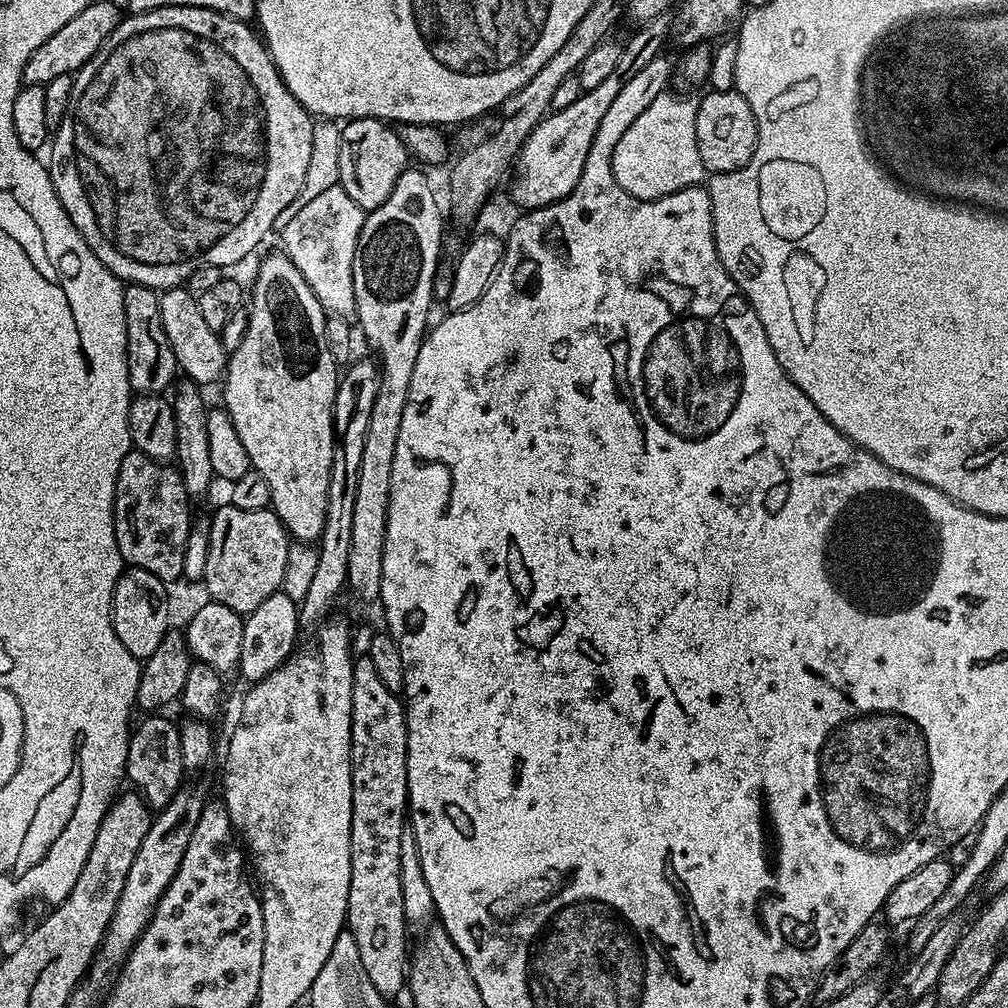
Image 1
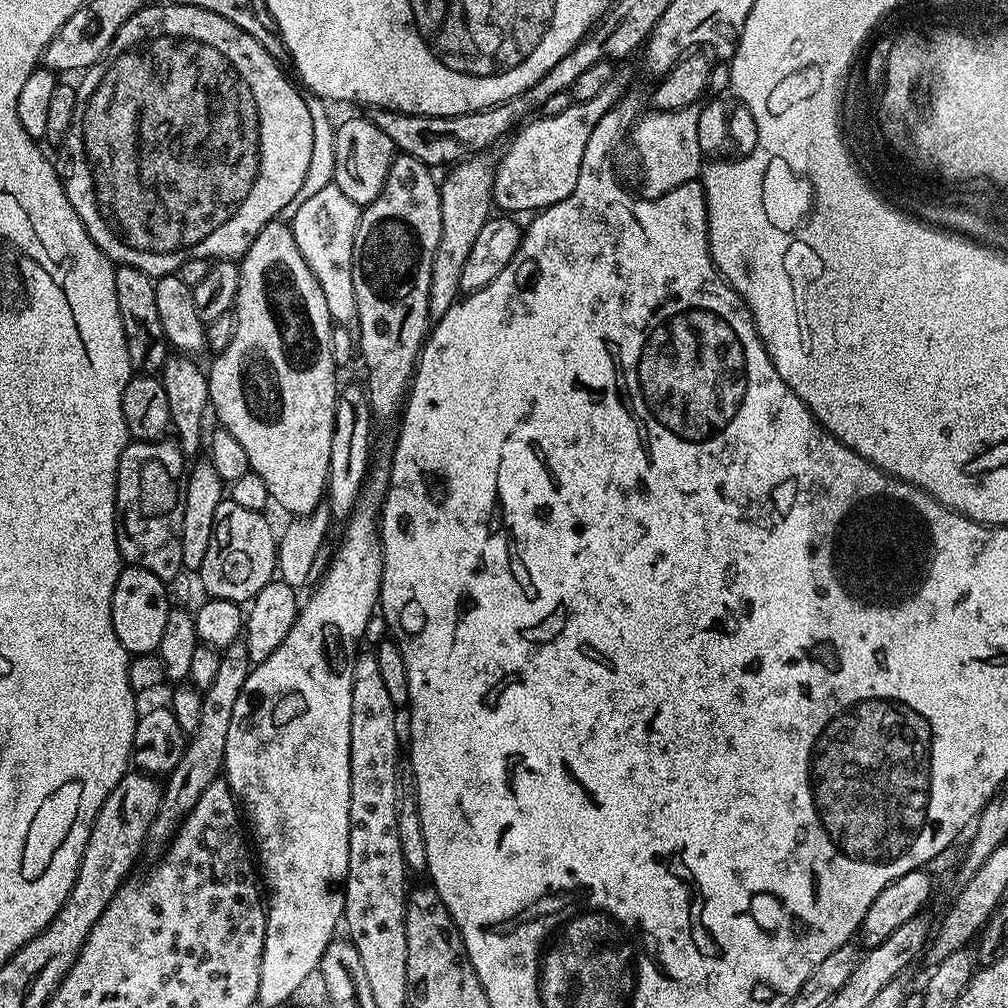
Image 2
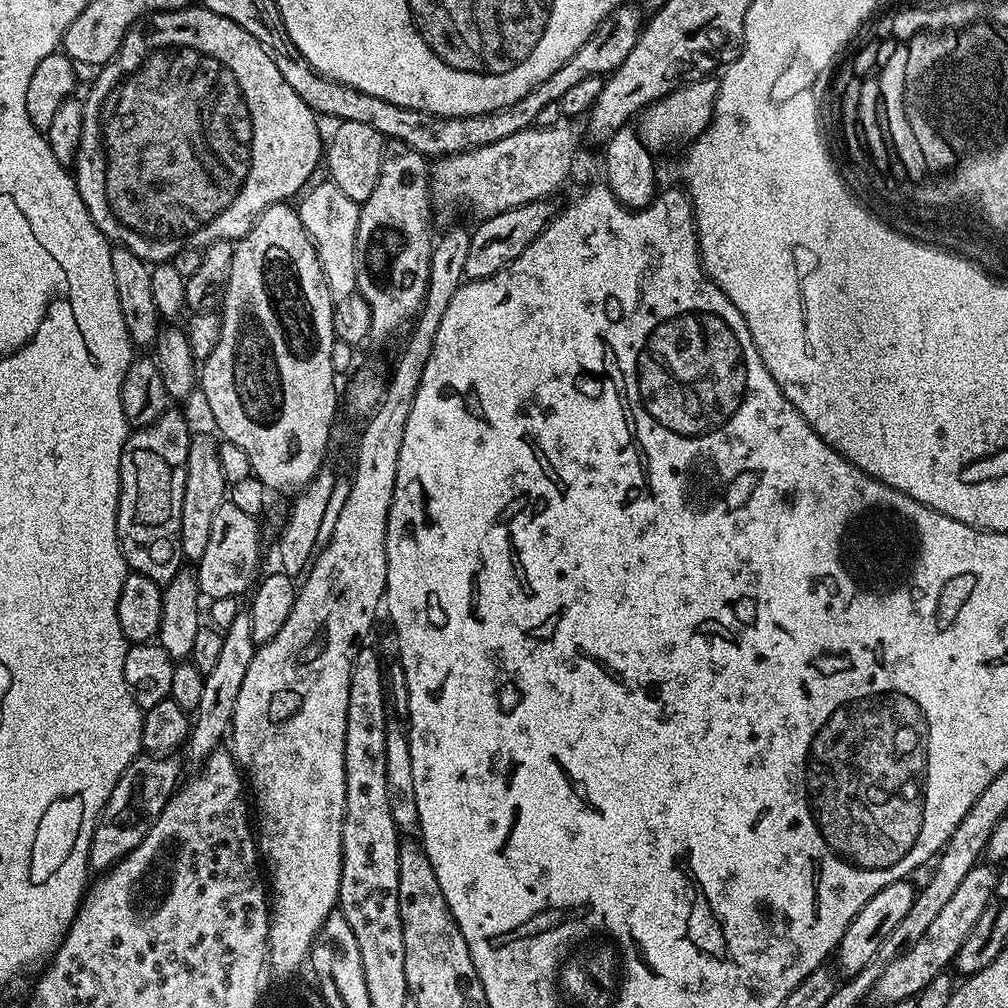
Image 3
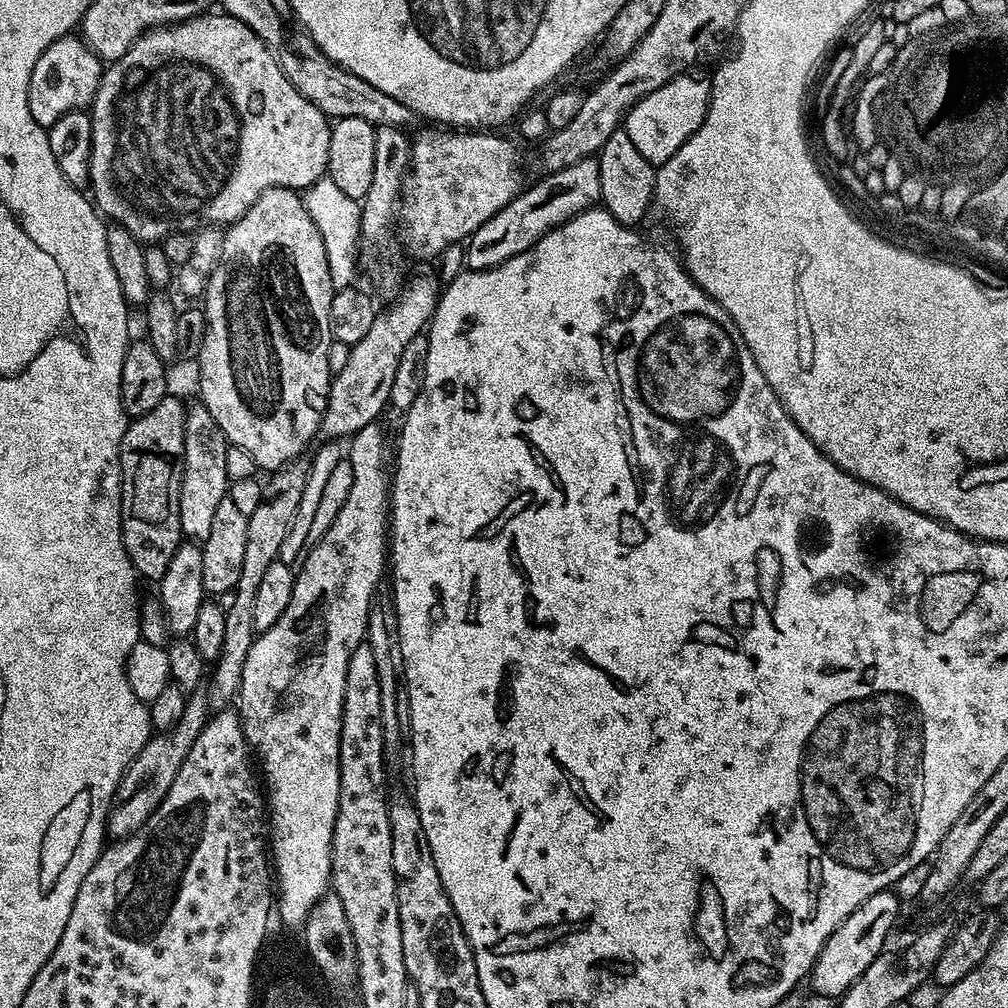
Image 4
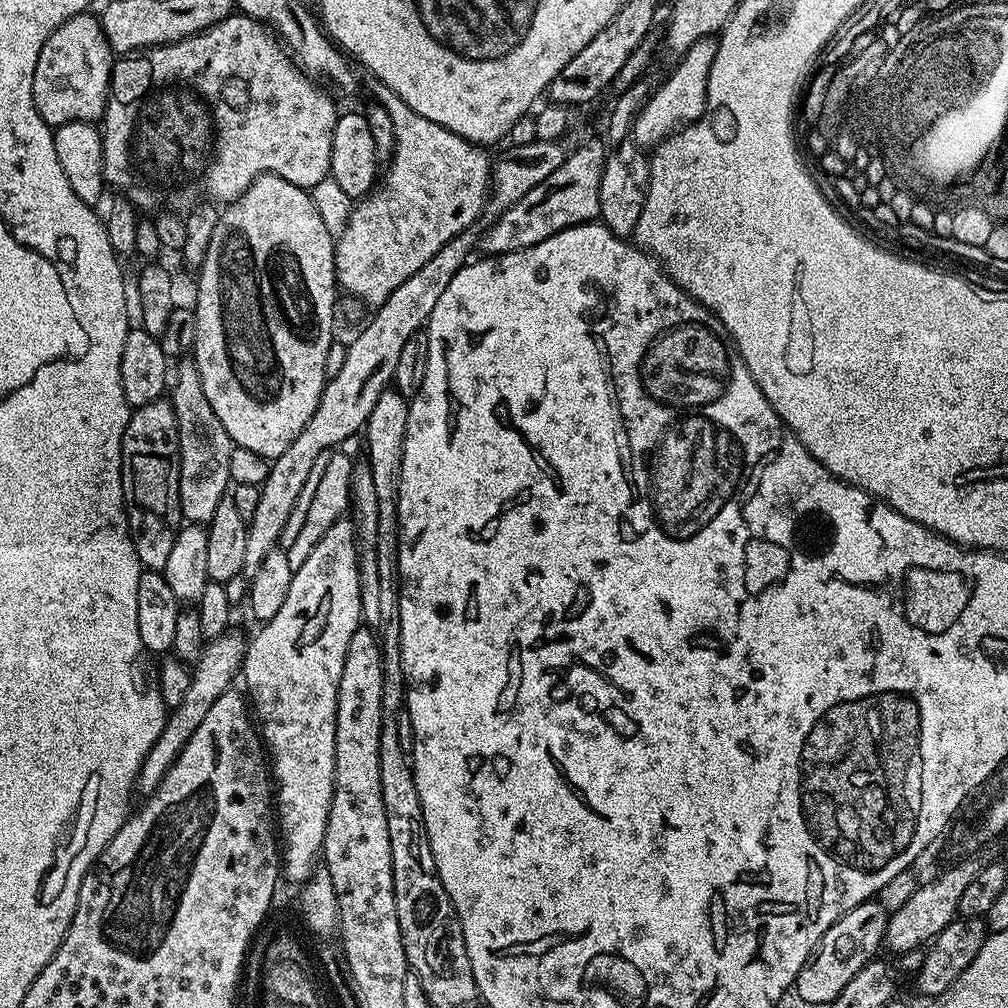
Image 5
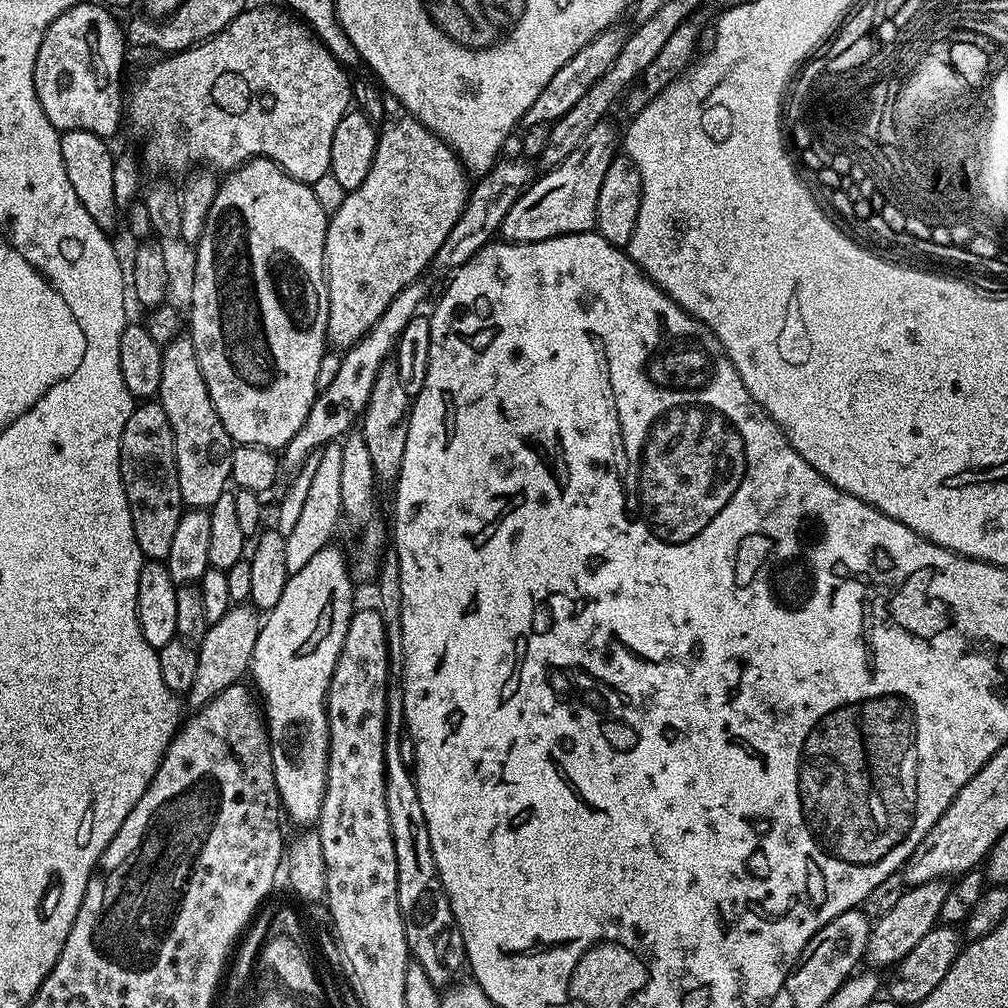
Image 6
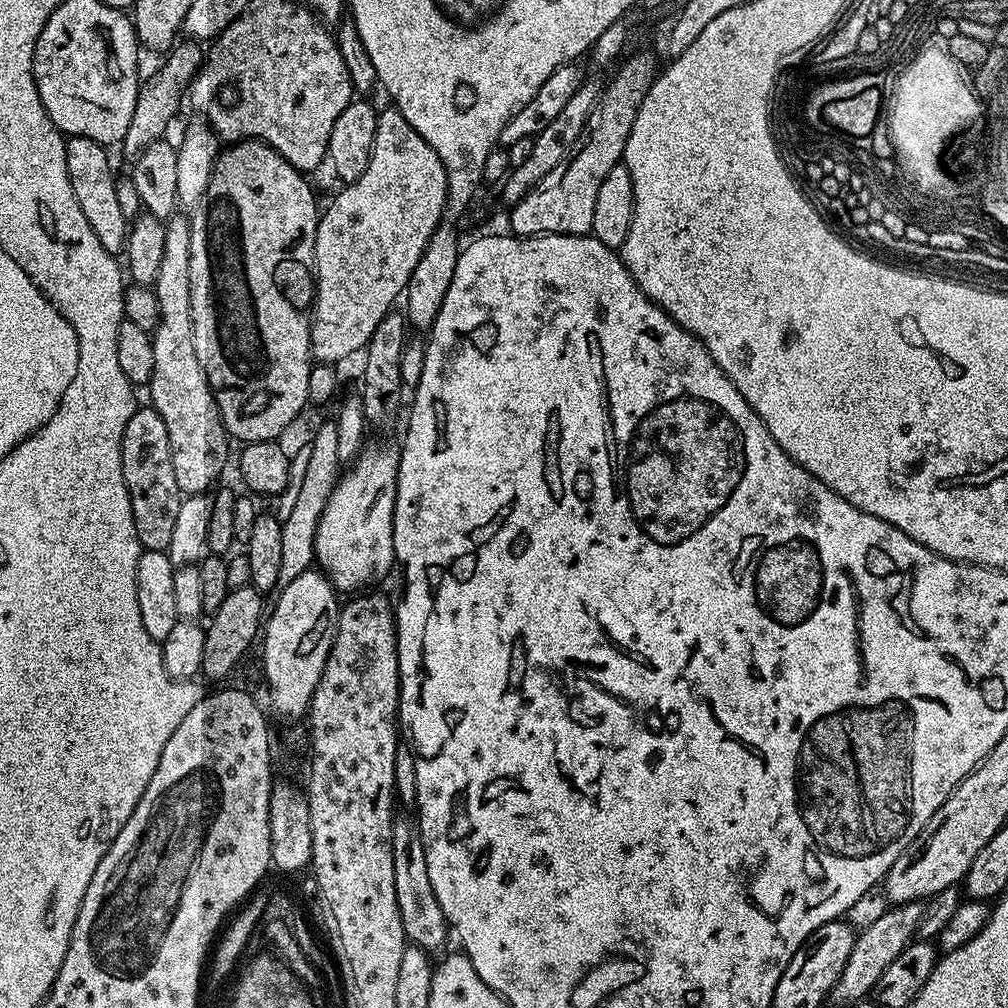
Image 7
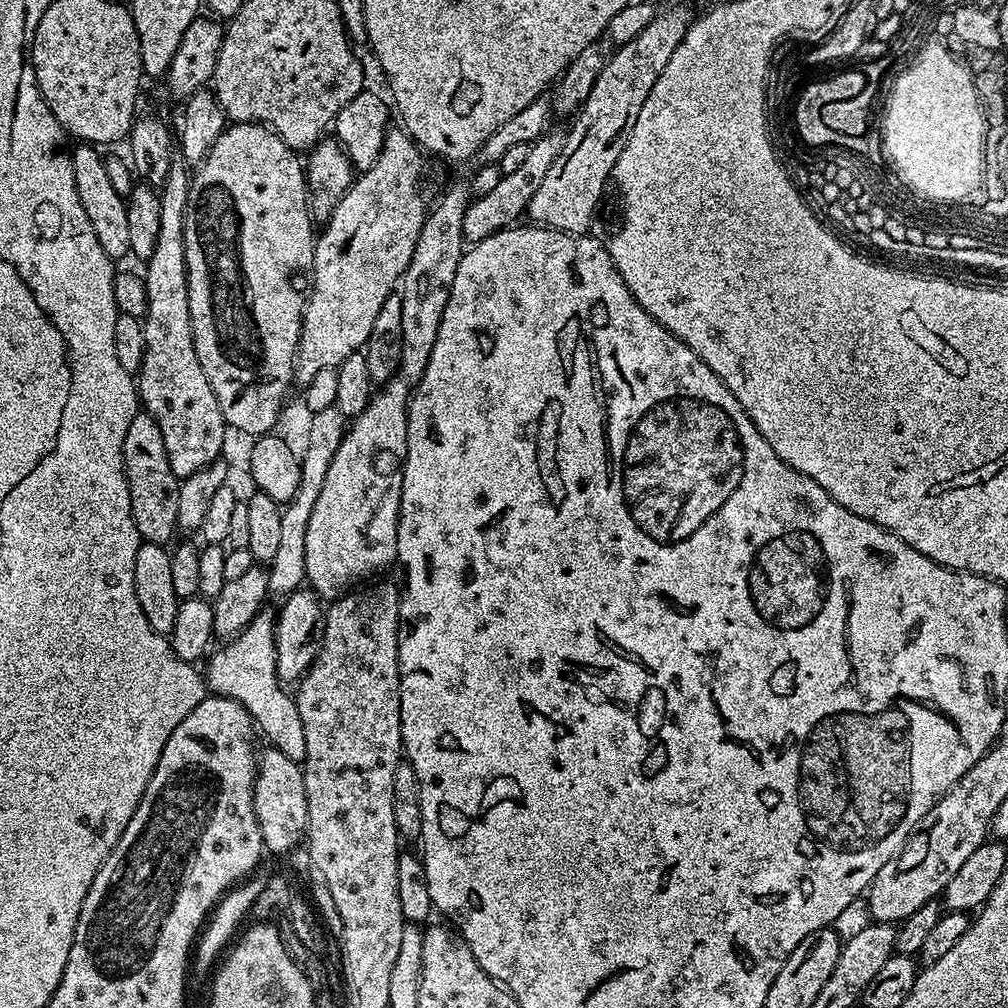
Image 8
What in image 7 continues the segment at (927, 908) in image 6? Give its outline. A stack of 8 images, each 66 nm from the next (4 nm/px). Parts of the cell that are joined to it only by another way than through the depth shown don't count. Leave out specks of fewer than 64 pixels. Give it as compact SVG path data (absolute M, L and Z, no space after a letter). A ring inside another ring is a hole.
M917 902L914 904L898 904L889 907L888 911L882 914L882 918L875 919L870 926L859 929L854 950L850 950L850 958L846 958L846 966L838 982L832 987L831 1003L859 1005L875 989L878 978L902 950L917 939L919 923L922 920L925 905Z

